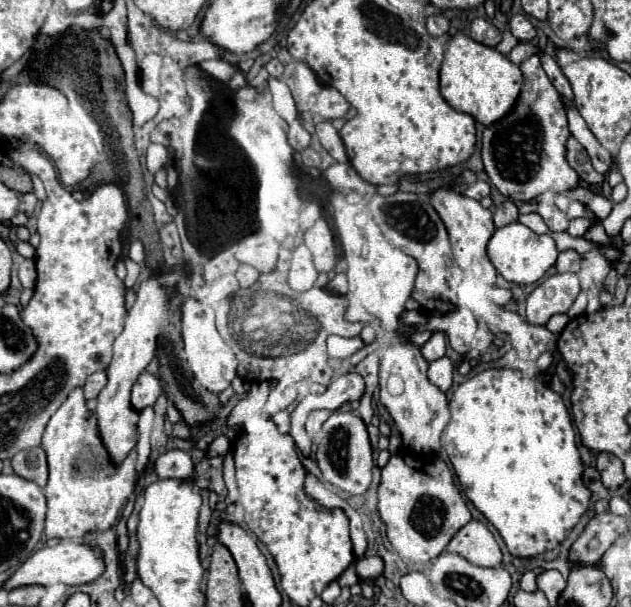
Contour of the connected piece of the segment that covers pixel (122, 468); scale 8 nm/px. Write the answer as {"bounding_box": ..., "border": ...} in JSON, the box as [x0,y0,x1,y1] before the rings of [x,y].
{"bounding_box":[43,387,137,539],"border":[[[77,387],[71,391],[67,401],[57,409],[57,413],[49,419],[45,433],[43,433],[43,451],[47,453],[49,461],[49,479],[51,483],[59,483],[59,489],[71,491],[67,487],[65,477],[75,477],[73,483],[77,483],[77,477],[85,477],[85,487],[91,487],[87,501],[75,501],[73,503],[61,503],[61,511],[65,505],[69,505],[67,511],[91,511],[91,517],[95,521],[45,521],[45,537],[47,539],[83,539],[89,531],[105,531],[111,529],[119,517],[121,505],[129,499],[129,495],[135,489],[135,461],[137,461],[137,451],[133,449],[121,465],[113,463],[101,435],[97,433],[97,417],[87,409],[87,401],[83,397],[83,389]]]}

